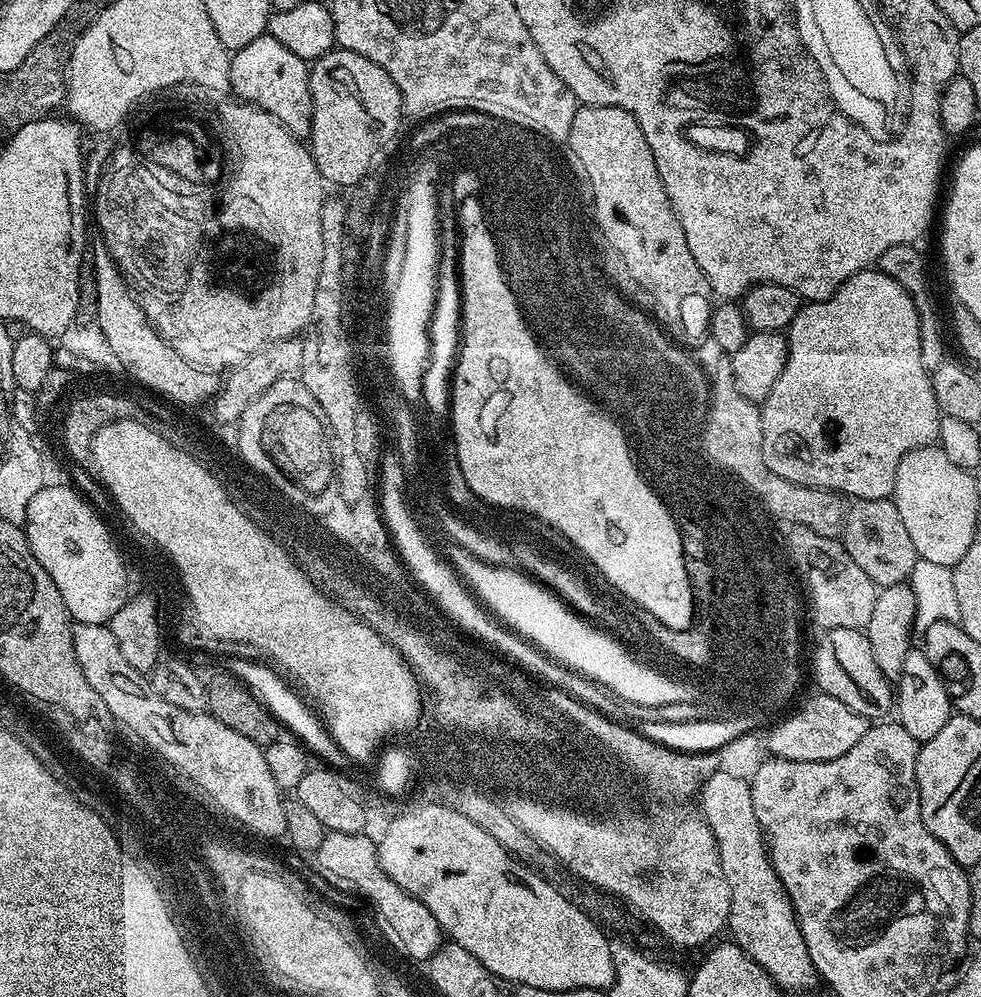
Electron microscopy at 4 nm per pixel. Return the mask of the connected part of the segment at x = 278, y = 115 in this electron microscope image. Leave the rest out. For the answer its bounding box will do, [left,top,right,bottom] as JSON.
[230,34,312,138]

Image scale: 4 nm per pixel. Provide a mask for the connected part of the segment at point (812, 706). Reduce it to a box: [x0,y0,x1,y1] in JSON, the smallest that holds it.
[767,694,870,762]

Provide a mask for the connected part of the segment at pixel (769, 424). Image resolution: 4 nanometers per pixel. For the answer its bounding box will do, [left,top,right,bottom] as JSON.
[759,267,942,500]

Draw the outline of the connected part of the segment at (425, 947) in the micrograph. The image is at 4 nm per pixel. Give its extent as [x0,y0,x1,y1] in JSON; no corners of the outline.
[314,831,446,962]

